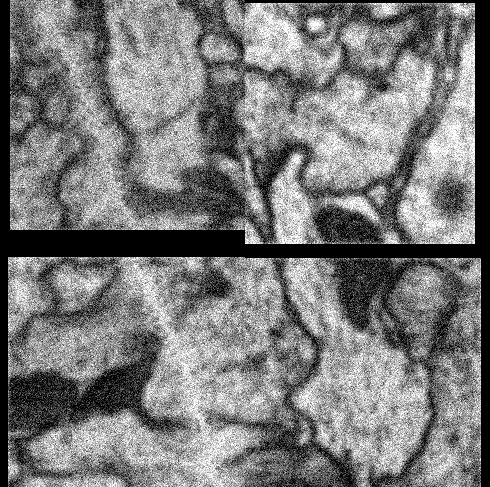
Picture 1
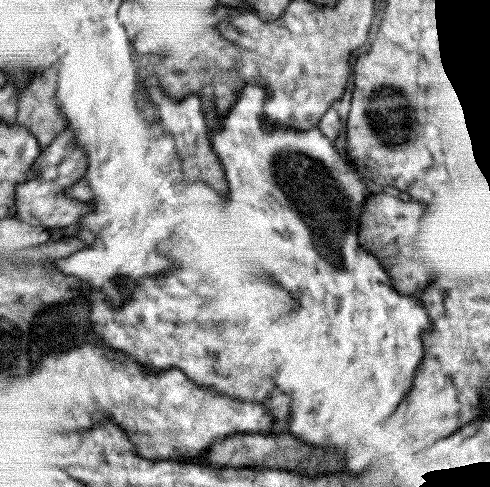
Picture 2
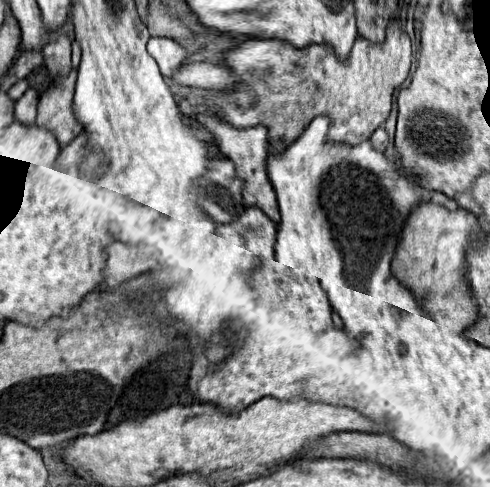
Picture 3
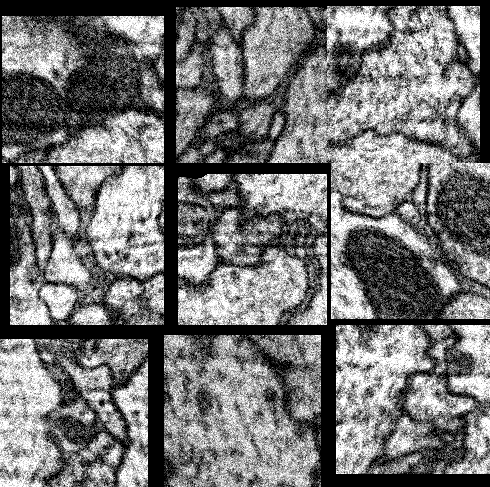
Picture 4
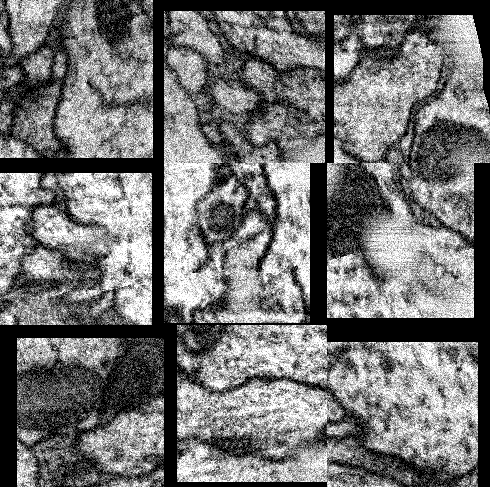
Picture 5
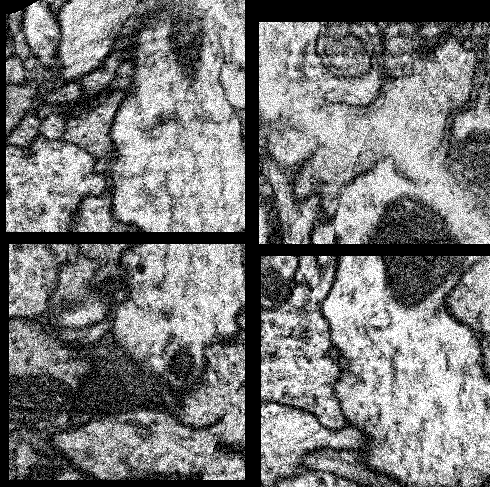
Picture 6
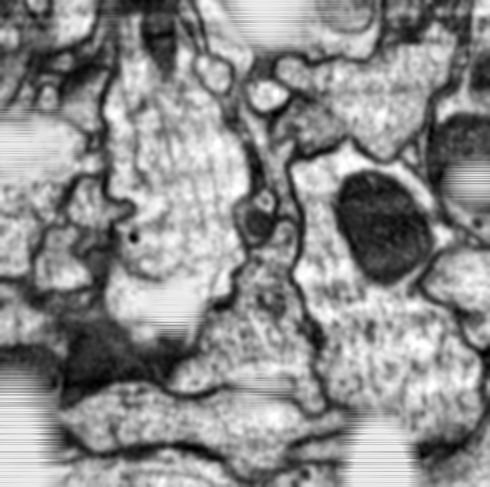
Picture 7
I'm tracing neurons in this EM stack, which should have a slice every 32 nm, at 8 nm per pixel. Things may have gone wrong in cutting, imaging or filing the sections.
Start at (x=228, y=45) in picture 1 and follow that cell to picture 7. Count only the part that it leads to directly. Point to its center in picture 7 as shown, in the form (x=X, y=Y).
(x=217, y=75)

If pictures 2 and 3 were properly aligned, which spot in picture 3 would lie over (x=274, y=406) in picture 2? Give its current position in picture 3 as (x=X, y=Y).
(x=367, y=412)

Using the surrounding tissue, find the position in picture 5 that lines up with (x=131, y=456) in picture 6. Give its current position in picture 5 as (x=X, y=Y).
(x=155, y=448)

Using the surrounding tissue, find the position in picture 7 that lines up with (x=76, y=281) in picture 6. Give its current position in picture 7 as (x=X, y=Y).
(x=63, y=245)

